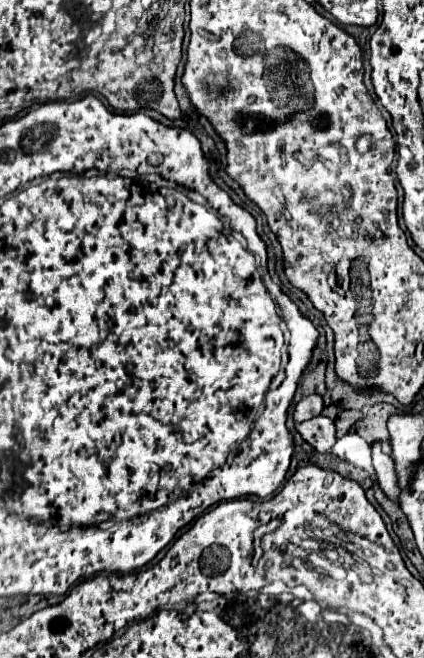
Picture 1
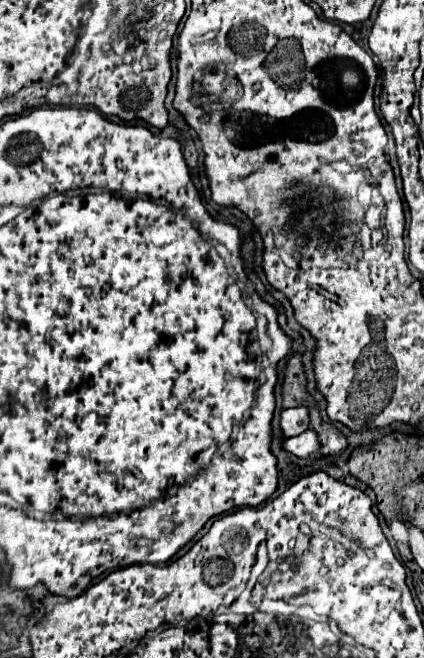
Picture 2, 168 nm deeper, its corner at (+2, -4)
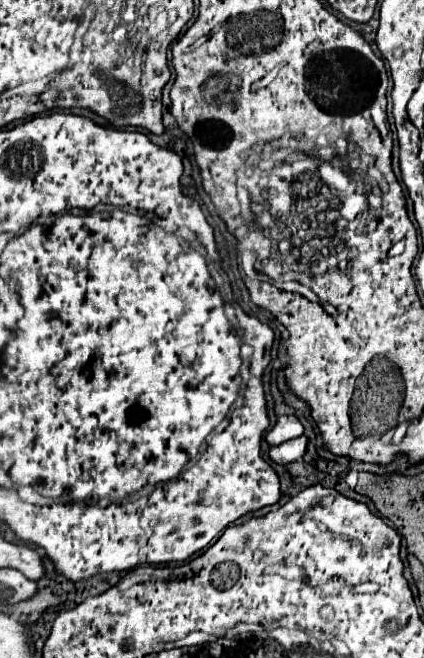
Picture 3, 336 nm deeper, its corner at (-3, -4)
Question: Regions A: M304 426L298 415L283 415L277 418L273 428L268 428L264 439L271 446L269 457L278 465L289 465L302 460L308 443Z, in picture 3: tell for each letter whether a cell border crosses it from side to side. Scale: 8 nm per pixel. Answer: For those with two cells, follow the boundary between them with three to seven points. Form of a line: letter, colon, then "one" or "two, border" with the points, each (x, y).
A: two, border (303, 435), (289, 438), (271, 446)

